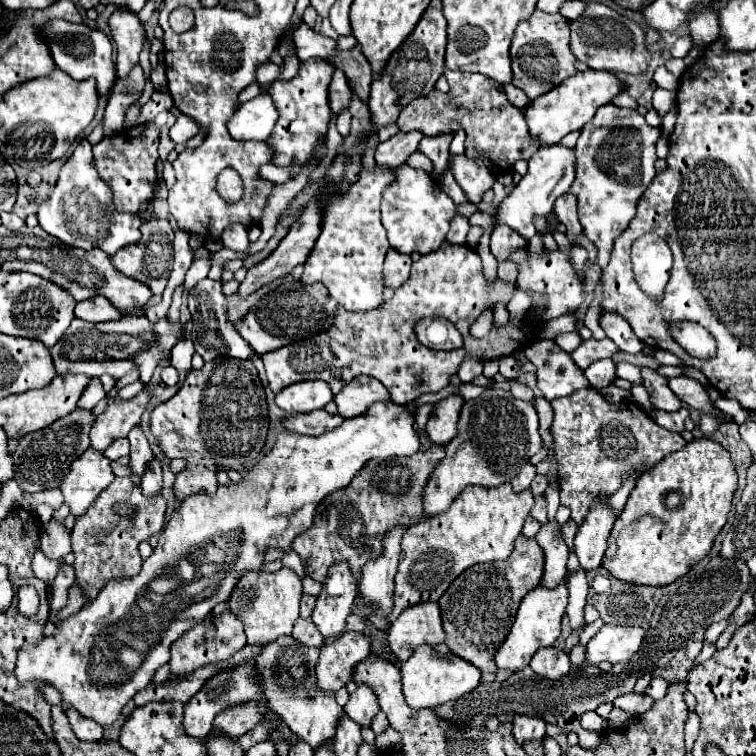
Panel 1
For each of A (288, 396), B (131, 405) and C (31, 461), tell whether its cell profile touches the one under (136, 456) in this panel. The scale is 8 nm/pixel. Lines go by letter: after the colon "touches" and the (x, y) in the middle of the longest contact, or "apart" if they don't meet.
A: apart
B: touches (131, 431)
C: apart

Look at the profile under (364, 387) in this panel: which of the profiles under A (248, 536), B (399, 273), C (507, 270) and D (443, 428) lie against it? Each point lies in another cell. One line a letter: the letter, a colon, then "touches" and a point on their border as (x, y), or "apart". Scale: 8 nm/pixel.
A: touches (368, 409)
B: apart
C: apart
D: apart

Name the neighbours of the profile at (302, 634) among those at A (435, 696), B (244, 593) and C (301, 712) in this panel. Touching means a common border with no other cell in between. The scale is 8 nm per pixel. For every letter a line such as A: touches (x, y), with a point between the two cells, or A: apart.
A: apart
B: touches (293, 625)
C: touches (304, 643)

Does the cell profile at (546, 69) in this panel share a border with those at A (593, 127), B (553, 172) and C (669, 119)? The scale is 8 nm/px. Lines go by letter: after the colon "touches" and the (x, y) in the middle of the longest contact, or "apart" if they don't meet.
A: apart
B: apart
C: apart

